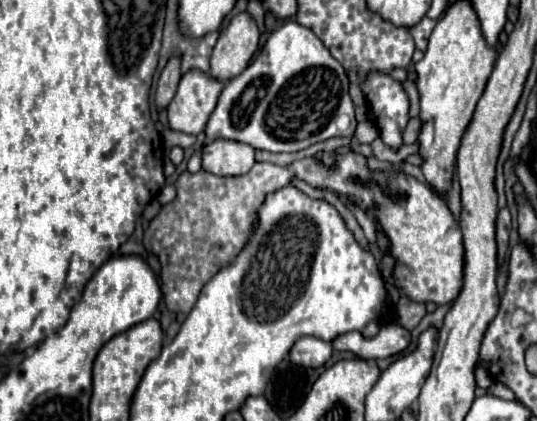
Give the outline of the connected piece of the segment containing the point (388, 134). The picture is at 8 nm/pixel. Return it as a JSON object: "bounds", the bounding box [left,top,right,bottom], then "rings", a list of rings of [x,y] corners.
{"bounds":[360,71,410,149],"rings":[[[370,71],[360,87],[370,105],[368,117],[378,127],[380,139],[390,149],[400,149],[404,145],[402,133],[410,121],[410,99],[402,83],[388,73]]]}

